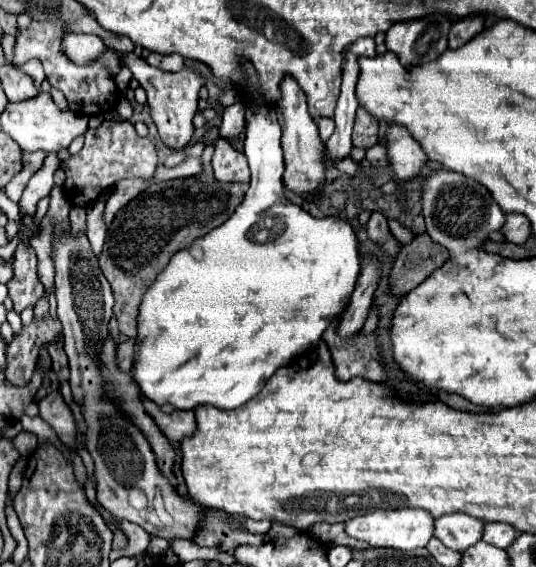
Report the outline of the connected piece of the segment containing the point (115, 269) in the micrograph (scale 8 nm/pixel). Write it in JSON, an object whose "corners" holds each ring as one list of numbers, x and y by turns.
{"corners":[[209,145,203,155,205,173,199,177,149,185,115,215,107,229,99,265,115,295,113,315,119,323,119,331,129,339,137,333,137,309,143,293,157,273,165,269,171,255,225,223,247,193,245,183,219,183,211,171,211,157,213,147]]}

